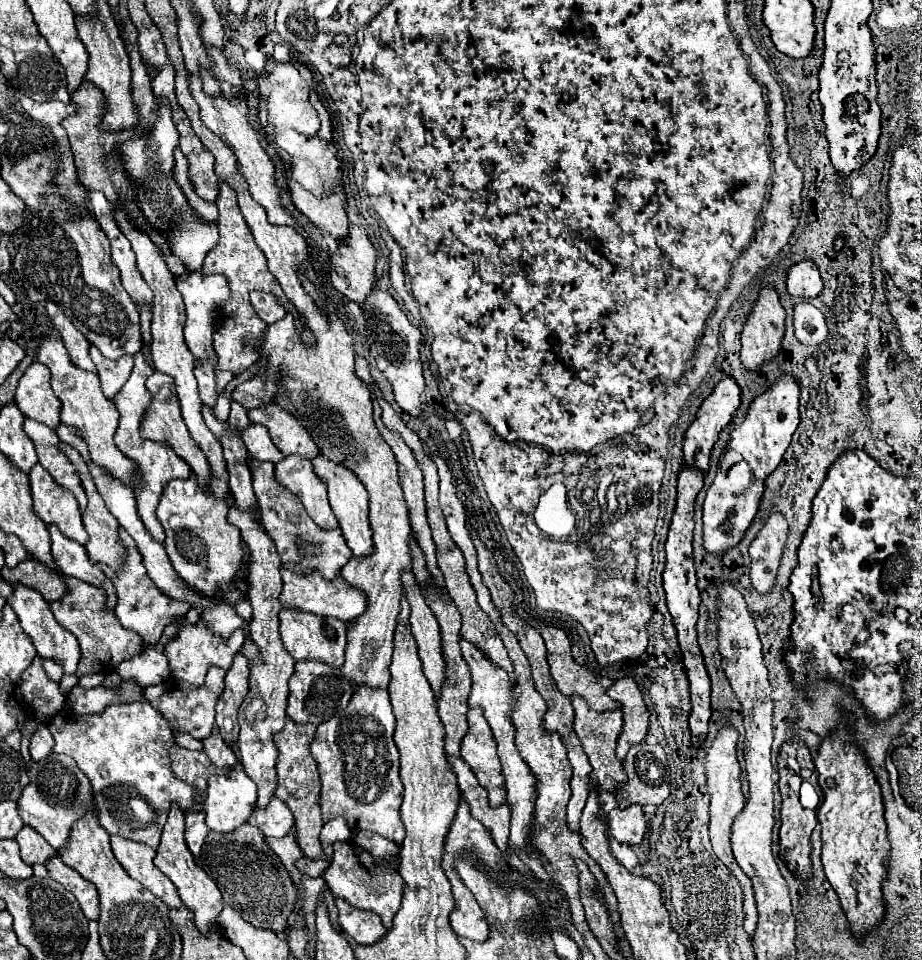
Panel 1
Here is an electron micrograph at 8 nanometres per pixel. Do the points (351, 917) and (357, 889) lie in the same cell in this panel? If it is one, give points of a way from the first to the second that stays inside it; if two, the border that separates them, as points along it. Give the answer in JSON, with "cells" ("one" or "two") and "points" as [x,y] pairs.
{"cells":"two","points":[[334,898],[345,899],[350,904],[350,907],[375,912],[375,914],[380,916],[385,928],[388,929]]}

